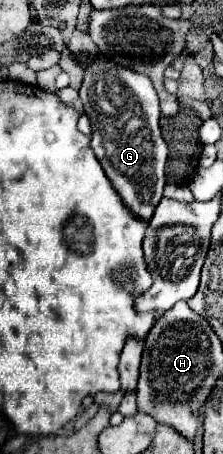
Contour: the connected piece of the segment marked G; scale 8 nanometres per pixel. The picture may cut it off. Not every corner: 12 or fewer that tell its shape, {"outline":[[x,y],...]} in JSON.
{"outline":[[97,52],[79,96],[91,148],[131,214],[163,198],[153,82]]}

